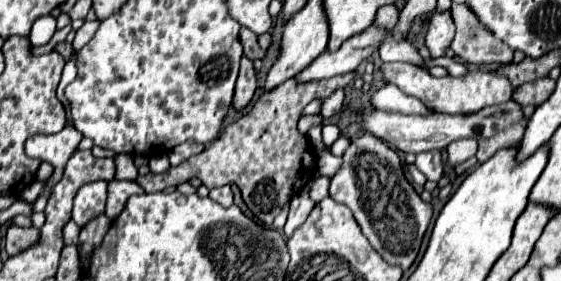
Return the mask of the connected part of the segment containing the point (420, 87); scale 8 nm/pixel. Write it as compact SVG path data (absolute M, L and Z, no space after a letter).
M407 62L383 64L381 68L383 68L383 74L385 74L387 82L395 84L399 90L403 90L409 96L419 98L425 106L433 108L435 112L471 114L471 112L478 112L485 106L507 102L511 98L511 94L513 94L513 88L511 88L509 80L505 76L499 76L499 74L493 74L493 72L475 70L475 72L469 72L465 78L453 78L453 76L435 78L435 76L429 74L427 68L407 64Z

